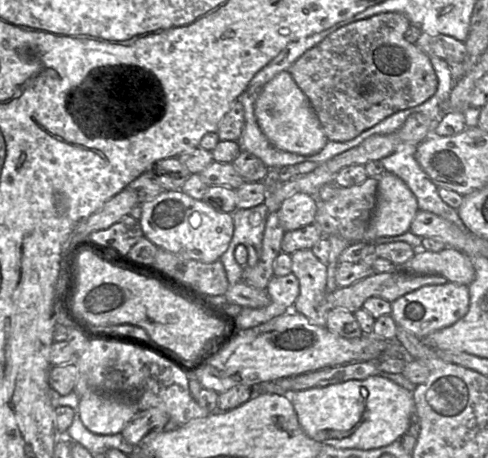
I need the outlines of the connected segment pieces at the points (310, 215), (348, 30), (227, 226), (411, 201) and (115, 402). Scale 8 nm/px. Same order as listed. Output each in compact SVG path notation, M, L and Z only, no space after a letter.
M297 192L286 198L277 212L286 232L313 223L316 211L316 199L307 193Z
M398 12L380 13L351 22L304 52L288 69L309 99L328 140L350 141L388 116L418 106L435 94L438 79L430 57L405 39L410 25L407 17Z
M181 189L166 190L152 200L141 204L140 224L144 237L158 248L163 248L184 257L203 263L220 260L234 234L232 213L216 210L202 199L195 199Z
M385 171L379 177L376 208L364 241L404 234L418 211L417 199L406 183Z
M101 394L83 395L77 409L84 426L98 435L121 433L138 412L133 402Z

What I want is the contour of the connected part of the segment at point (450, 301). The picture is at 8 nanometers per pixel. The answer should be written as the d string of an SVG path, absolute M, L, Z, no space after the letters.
M447 281L440 285L425 285L391 302L391 316L416 337L424 339L434 331L449 327L464 317L470 306L468 285Z

